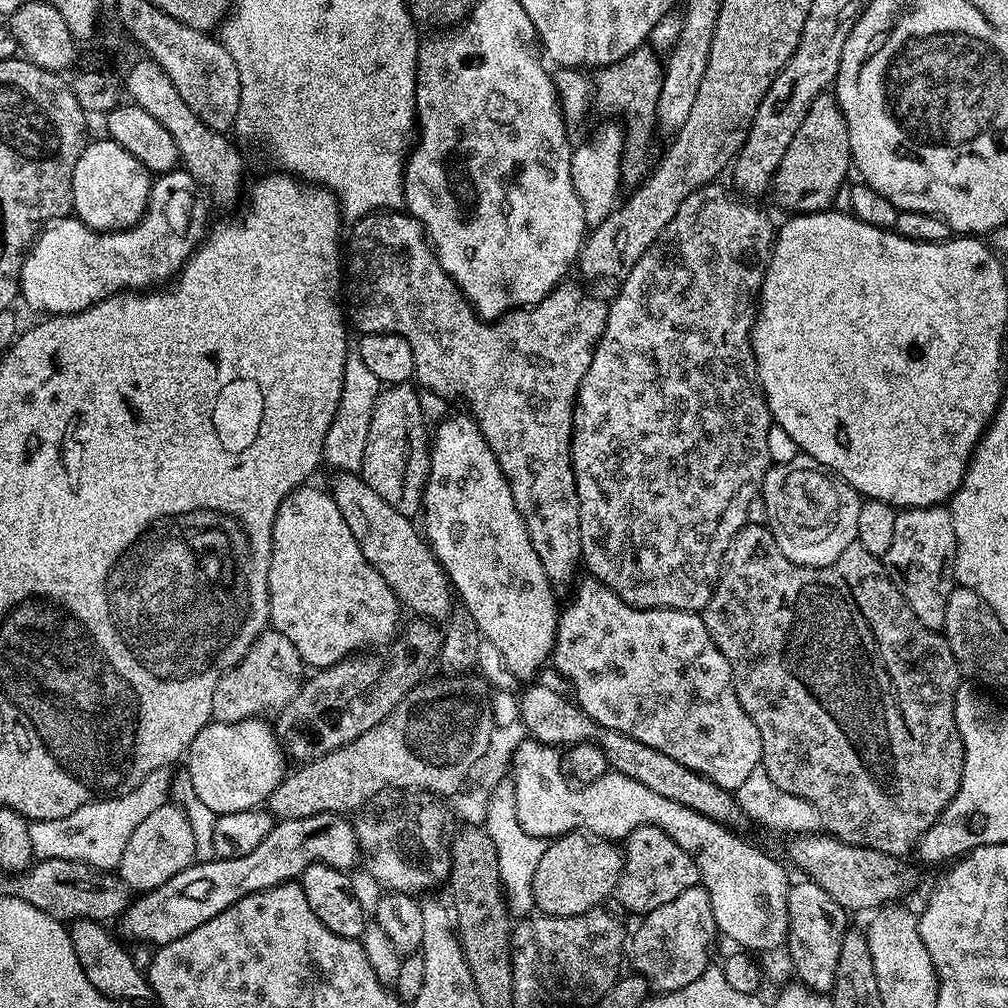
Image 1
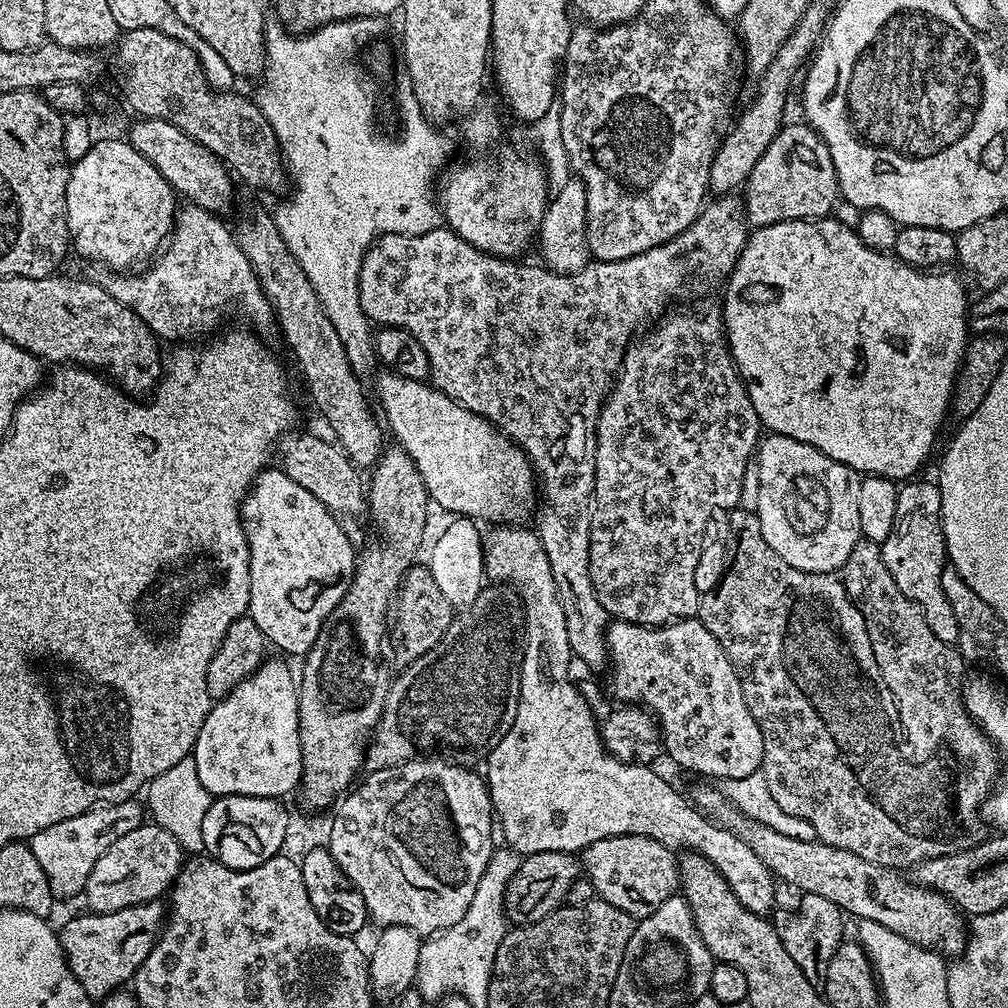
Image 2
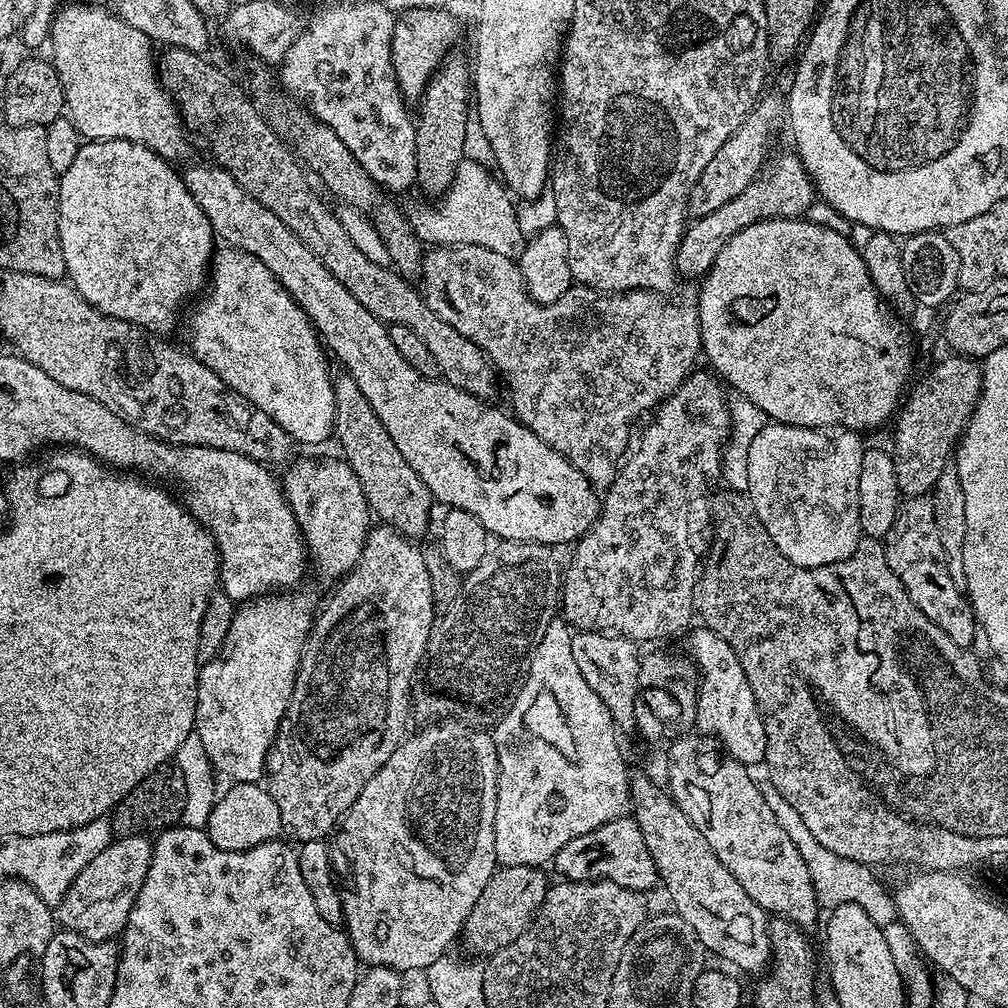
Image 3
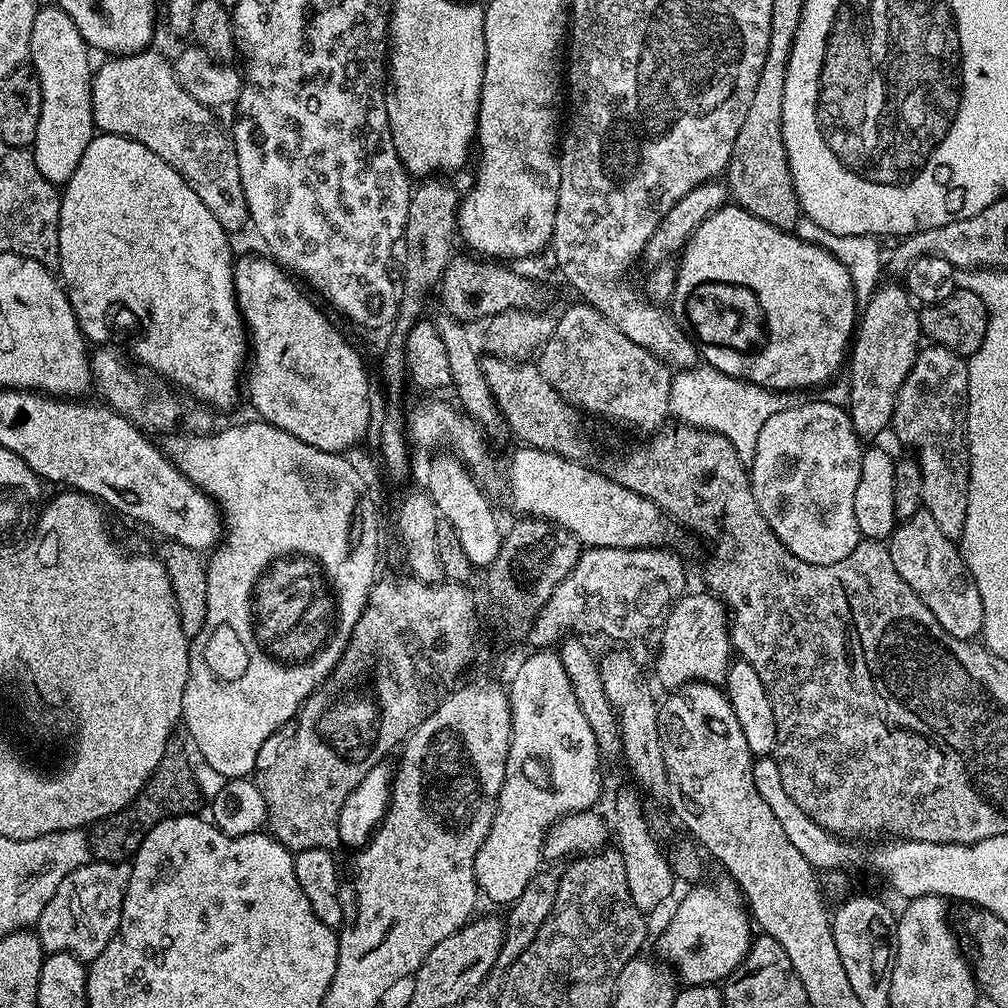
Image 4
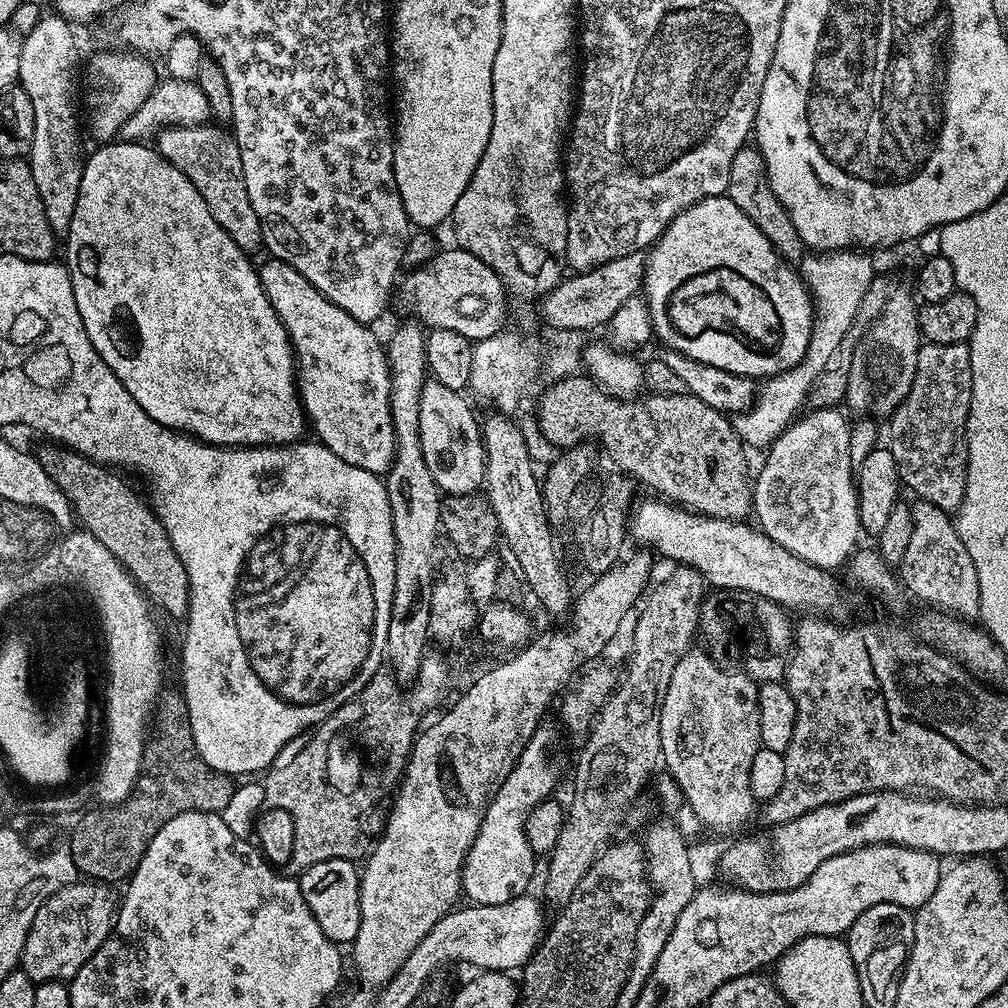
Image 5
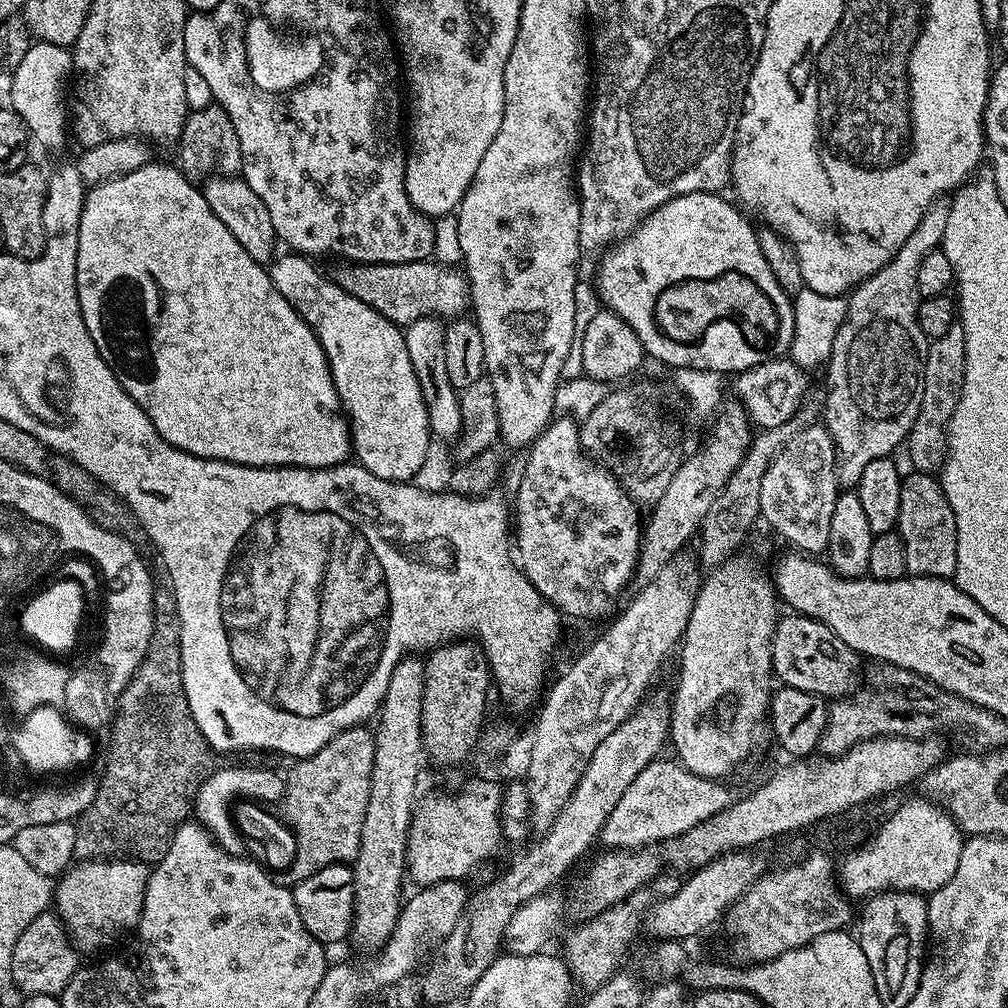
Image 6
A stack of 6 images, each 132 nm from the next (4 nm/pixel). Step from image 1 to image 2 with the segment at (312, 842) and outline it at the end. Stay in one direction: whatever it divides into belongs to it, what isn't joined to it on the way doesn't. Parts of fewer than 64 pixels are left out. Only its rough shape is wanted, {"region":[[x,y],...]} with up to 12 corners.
{"region":[[160,900],[76,916],[59,929],[68,969],[99,1002],[146,962]]}

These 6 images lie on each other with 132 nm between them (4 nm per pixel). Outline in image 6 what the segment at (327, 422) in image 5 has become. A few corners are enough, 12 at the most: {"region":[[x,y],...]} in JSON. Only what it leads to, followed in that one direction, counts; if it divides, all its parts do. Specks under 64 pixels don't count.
{"region":[[303,254],[268,277],[314,330],[378,478],[434,443],[401,325]]}

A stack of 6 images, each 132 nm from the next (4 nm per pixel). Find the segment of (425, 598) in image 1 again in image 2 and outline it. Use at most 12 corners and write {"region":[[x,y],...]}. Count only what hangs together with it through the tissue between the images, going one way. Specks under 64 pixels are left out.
{"region":[[285,432],[279,467],[333,514],[366,508],[361,469],[331,439]]}

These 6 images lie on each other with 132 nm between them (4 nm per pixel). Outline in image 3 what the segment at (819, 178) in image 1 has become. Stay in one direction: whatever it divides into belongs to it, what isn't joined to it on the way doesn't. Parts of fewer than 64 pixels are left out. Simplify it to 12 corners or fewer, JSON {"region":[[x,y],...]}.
{"region":[[795,151],[773,155],[726,206],[693,219],[677,277],[707,276],[746,226],[795,220],[818,193]]}

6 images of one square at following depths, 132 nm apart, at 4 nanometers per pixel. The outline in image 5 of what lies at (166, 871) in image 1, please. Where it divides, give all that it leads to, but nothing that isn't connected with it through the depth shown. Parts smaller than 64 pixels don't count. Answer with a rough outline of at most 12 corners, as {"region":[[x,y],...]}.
{"region":[[77,882],[38,906],[19,963],[71,981],[114,930],[111,884]]}

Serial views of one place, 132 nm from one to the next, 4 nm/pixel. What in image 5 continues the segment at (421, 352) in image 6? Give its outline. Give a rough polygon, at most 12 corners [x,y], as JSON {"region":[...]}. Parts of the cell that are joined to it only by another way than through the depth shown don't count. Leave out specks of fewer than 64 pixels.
{"region":[[425,379],[422,458],[441,493],[484,482],[482,424],[464,392]]}

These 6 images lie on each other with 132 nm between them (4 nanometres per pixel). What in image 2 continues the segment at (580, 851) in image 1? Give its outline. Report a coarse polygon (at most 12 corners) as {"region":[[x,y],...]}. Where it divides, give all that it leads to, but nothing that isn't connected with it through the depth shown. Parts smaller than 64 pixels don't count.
{"region":[[570,852],[521,859],[506,886],[513,925],[546,918],[581,875]]}

